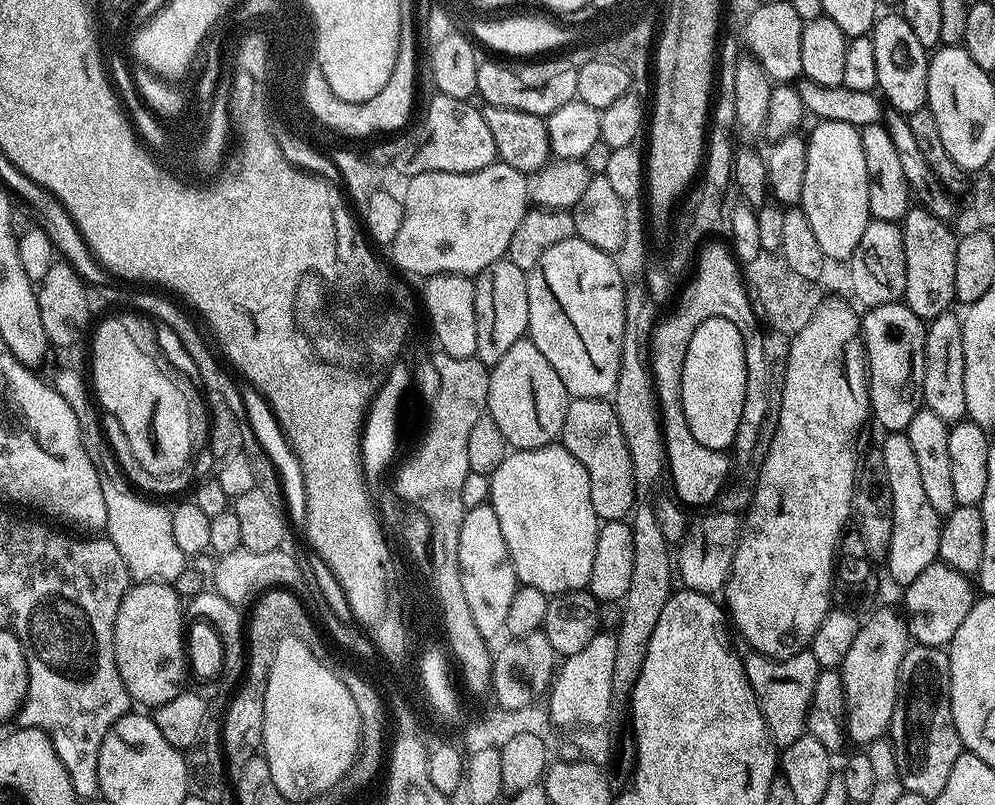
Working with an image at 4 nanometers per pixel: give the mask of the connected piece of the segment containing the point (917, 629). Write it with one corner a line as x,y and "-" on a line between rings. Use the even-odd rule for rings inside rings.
937,562
926,566
912,584
903,589
906,623
911,639
916,644
925,644
935,648
944,648
952,643
954,634
958,634
958,626
970,614
978,596
965,573
954,570
948,564
-
972,588
973,592
972,593

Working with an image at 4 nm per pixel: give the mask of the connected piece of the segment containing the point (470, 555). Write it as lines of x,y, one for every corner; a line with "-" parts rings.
491,503
467,509
462,518
462,530
458,534
458,562
462,578
462,592
466,594
466,602
470,605
470,614
474,617
474,626
478,626
478,634
492,642
499,632
505,631
506,613
510,610
510,602
514,599
518,587
514,562
510,558
510,550
506,550
506,538
502,538
502,526
498,522
498,514
494,514

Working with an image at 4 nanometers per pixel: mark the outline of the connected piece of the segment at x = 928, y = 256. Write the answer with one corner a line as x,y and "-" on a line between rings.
923,206
909,207
902,221
902,246
906,250
906,290
903,303
925,322
931,322
935,316
949,311
956,300
954,258
958,236
946,225
943,219

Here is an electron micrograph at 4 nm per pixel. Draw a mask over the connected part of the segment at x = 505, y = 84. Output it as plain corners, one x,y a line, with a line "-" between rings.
544,58
539,62
524,62
528,64
495,64
492,60
484,60
478,66
478,86
476,91
479,99
484,99
485,105
493,104
499,108
510,110
522,110
526,114
547,117
558,106
566,106
566,102
576,99
576,87
578,86
577,67
572,65
568,58
552,60
556,58

